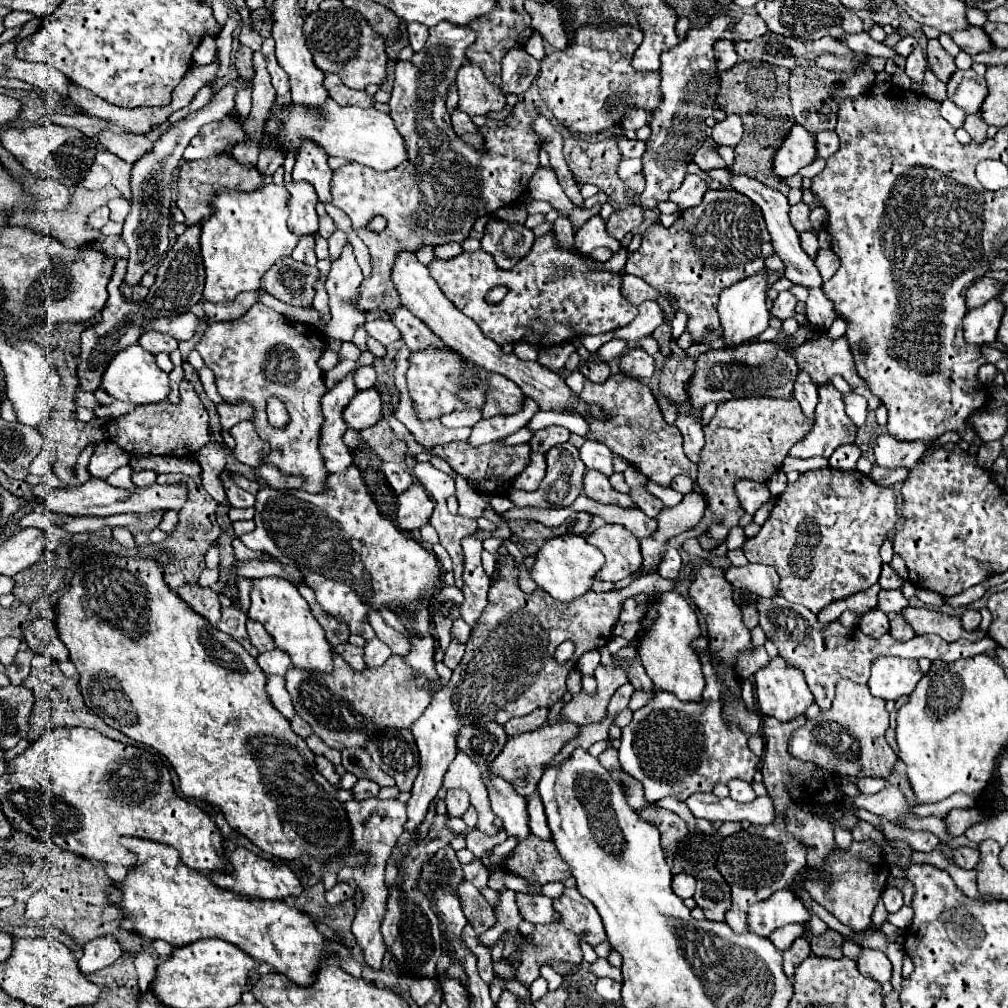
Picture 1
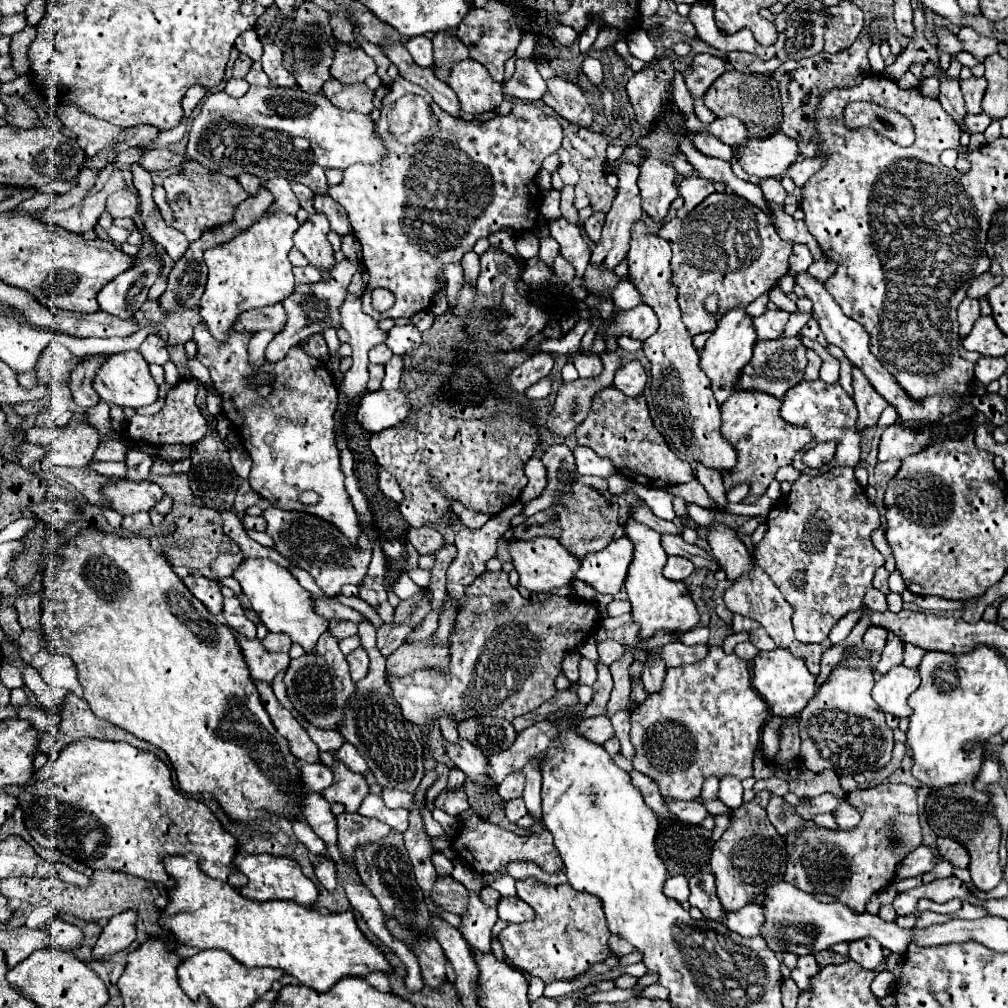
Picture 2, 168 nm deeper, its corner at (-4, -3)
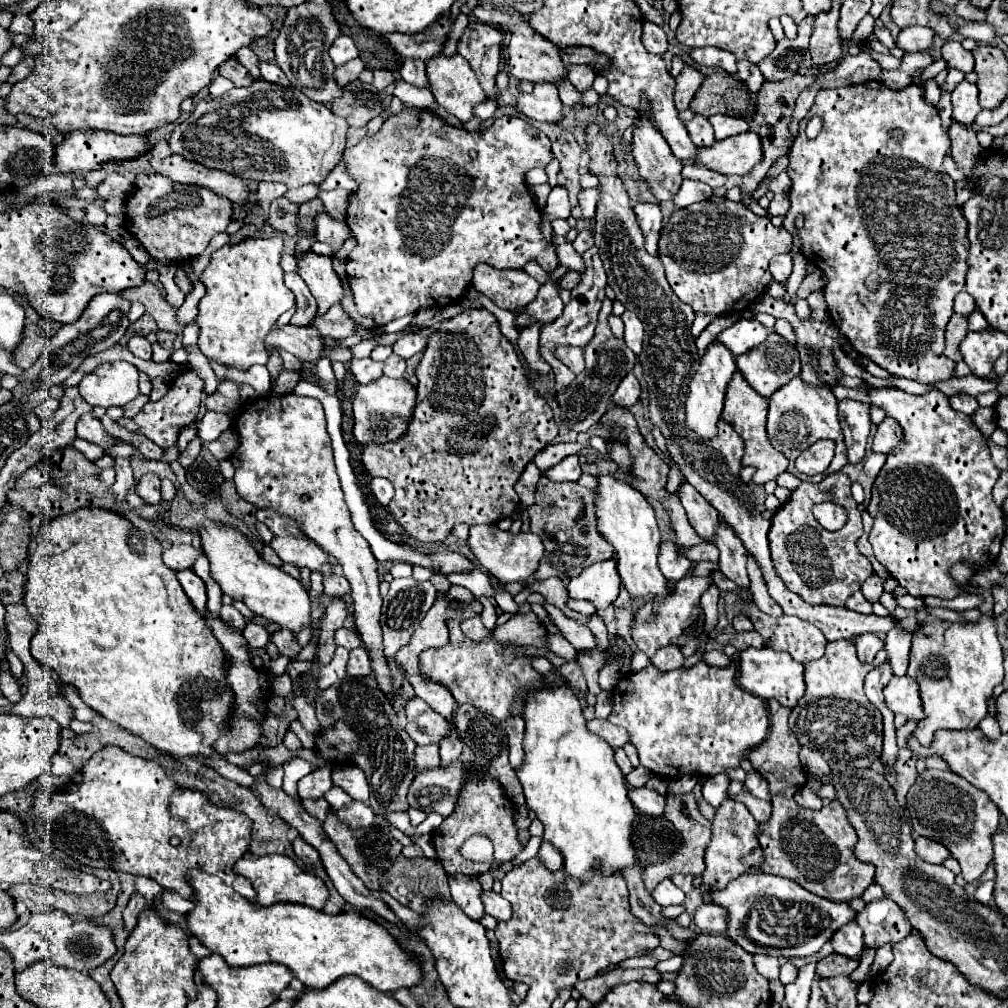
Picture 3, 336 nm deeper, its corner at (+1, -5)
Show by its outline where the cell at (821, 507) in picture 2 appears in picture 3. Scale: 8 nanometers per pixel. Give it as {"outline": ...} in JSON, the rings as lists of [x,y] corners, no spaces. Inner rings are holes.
{"outline":[[[828,474],[820,484],[800,482],[800,486],[790,494],[790,500],[782,504],[772,518],[768,540],[774,570],[782,578],[784,586],[796,592],[808,604],[844,606],[846,600],[860,590],[862,582],[874,572],[870,560],[858,552],[856,542],[860,536],[862,514],[850,494],[850,478],[846,474]],[[826,500],[840,504],[848,514],[844,528],[838,532],[822,530],[812,514],[812,506]]]}

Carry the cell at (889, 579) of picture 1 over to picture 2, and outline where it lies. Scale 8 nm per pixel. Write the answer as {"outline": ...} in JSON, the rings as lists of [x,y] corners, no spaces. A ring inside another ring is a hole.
{"outline":[[[881,566],[875,576],[873,576],[873,588],[881,590],[883,594],[889,594],[889,586],[887,586],[887,578],[889,578],[889,572],[885,570],[885,566]]]}

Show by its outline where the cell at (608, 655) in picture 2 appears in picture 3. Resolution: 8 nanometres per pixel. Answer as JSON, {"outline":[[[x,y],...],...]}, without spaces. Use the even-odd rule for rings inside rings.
{"outline":[[[546,604],[546,610],[550,612],[552,622],[560,628],[562,636],[564,636],[576,650],[580,650],[580,648],[598,648],[598,640],[596,640],[596,636],[588,630],[588,626],[582,626],[582,624],[578,624],[576,620],[568,618],[568,616],[566,616],[564,612],[560,612],[556,606]]]}

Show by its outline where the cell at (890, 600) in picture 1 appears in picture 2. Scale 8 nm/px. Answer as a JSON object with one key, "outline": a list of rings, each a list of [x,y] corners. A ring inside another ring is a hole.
{"outline":[[[871,588],[867,594],[865,594],[865,606],[875,610],[875,612],[885,612],[887,610],[887,602],[885,602],[885,594],[883,592],[877,592],[875,588]]]}

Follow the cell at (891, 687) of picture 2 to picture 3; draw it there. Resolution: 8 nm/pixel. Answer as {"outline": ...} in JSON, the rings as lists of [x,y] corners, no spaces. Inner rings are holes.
{"outline":[[[894,676],[884,688],[884,702],[894,714],[904,714],[910,720],[924,718],[918,684],[910,676]]]}

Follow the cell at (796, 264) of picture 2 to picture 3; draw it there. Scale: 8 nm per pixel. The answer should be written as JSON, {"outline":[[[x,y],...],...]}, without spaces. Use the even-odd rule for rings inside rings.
{"outline":[[[780,254],[780,256],[772,258],[770,272],[776,282],[786,282],[788,276],[792,274],[792,254]]]}

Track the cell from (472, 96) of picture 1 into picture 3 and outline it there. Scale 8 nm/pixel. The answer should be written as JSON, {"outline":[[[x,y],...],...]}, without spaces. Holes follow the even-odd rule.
{"outline":[[[460,54],[452,58],[430,58],[426,62],[426,74],[438,104],[462,122],[468,122],[474,114],[474,108],[486,100],[486,92],[480,86],[480,80],[468,62],[460,58]]]}

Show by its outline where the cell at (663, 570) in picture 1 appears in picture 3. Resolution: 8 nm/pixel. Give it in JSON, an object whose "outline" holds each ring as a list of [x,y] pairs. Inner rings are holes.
{"outline":[[[662,542],[658,566],[660,566],[660,572],[664,574],[666,580],[678,582],[680,578],[686,576],[686,572],[692,566],[692,562],[688,558],[684,558],[684,556],[678,554],[674,542]]]}

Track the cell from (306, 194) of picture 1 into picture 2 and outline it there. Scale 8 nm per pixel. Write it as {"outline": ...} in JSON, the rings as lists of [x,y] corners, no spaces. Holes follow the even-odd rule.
{"outline":[[[313,214],[307,218],[305,224],[299,226],[295,232],[295,248],[309,260],[311,266],[319,268],[323,274],[323,280],[329,280],[329,272],[335,266],[333,248],[327,240],[329,234],[329,222],[323,214]]]}

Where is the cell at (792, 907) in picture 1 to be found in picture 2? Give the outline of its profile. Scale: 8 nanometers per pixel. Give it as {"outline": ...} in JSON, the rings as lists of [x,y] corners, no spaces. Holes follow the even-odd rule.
{"outline":[[[747,904],[745,908],[739,908],[737,912],[725,912],[725,926],[741,936],[757,936],[759,926],[765,922],[763,910],[759,904]]]}

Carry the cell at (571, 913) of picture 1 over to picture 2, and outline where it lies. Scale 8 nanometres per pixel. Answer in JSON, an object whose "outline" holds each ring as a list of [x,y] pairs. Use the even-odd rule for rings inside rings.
{"outline":[[[517,880],[515,888],[517,896],[535,910],[533,922],[507,924],[499,934],[505,956],[515,968],[529,976],[543,978],[545,984],[555,980],[569,982],[587,972],[593,964],[613,956],[613,952],[609,952],[611,933],[597,896],[577,892],[569,884],[547,886],[537,884],[537,880]]]}

